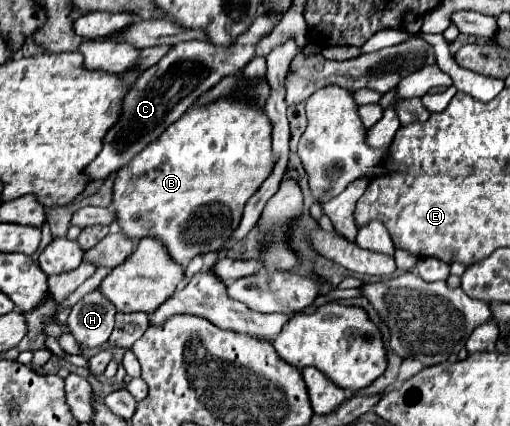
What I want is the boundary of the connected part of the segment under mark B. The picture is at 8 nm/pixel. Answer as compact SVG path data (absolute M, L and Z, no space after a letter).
M224 97L207 106L193 106L119 170L113 192L117 224L133 240L145 236L159 238L179 264L187 264L197 254L215 254L239 224L245 202L271 174L275 160L277 156L271 150L271 122L255 102Z

